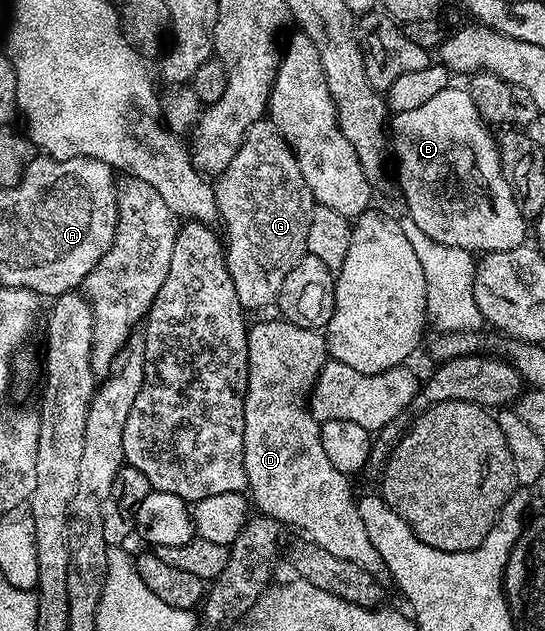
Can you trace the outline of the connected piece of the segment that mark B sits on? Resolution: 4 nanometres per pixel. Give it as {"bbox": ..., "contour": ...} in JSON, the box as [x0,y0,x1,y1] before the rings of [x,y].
{"bbox":[390,89,526,254],"contour":[[[467,89],[443,90],[428,103],[391,119],[390,150],[400,169],[400,184],[408,205],[407,217],[412,218],[430,240],[438,240],[438,244],[484,254],[525,245],[526,219],[514,200],[514,192],[510,192],[510,184],[502,176],[498,142],[493,135],[492,138],[488,135],[488,130]]]}

